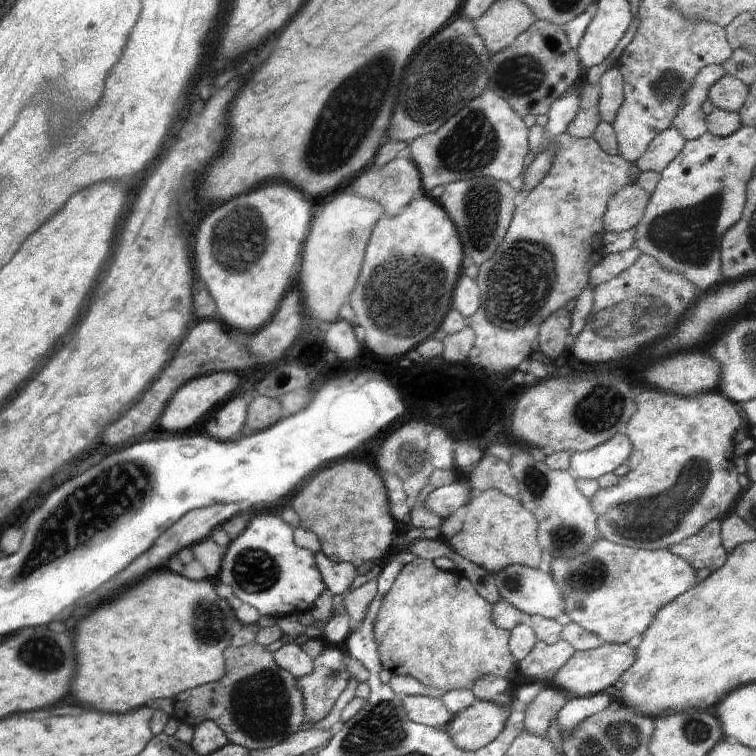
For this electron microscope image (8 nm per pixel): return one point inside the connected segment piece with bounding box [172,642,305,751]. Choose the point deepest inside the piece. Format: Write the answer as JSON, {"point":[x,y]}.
{"point":[257,703]}

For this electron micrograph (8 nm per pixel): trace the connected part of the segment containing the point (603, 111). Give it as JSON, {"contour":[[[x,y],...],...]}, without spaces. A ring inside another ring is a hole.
{"contour":[[[616,65],[602,74],[599,87],[600,118],[608,124],[613,124],[620,106],[625,102],[624,78]]]}

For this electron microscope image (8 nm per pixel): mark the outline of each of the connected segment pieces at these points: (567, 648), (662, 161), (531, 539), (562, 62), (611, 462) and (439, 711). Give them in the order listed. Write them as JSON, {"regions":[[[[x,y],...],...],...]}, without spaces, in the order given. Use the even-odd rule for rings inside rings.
{"regions":[[[[562,638],[551,645],[537,640],[528,656],[517,662],[518,670],[528,678],[550,678],[570,660],[575,651],[573,646]]],[[[672,125],[653,138],[640,160],[635,161],[641,172],[658,172],[666,168],[685,148],[685,136]]],[[[484,491],[467,503],[464,511],[463,528],[446,541],[462,558],[492,572],[500,573],[510,565],[524,565],[533,569],[540,566],[542,551],[538,544],[538,521],[518,498],[505,495],[502,491]]],[[[540,20],[530,25],[508,48],[492,56],[487,66],[488,88],[506,99],[520,117],[548,114],[550,105],[578,83],[580,64],[577,51],[570,46],[563,27]]],[[[616,433],[609,441],[587,451],[574,451],[570,472],[577,478],[598,478],[614,472],[632,456],[633,443],[628,434]]],[[[405,695],[404,704],[410,719],[430,727],[444,729],[454,718],[441,698]]]]}

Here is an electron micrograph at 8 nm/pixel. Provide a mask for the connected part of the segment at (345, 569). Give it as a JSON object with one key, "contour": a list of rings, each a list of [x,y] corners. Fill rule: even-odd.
{"contour":[[[321,550],[316,554],[317,566],[320,568],[325,585],[333,595],[342,595],[357,576],[357,565],[350,562],[334,562]]]}

